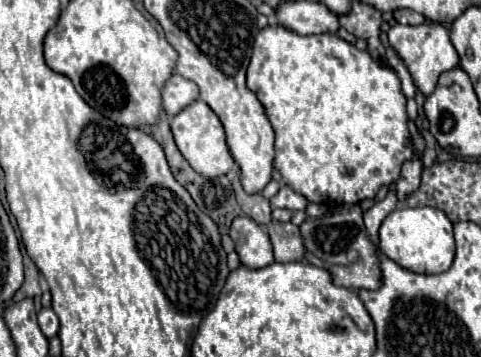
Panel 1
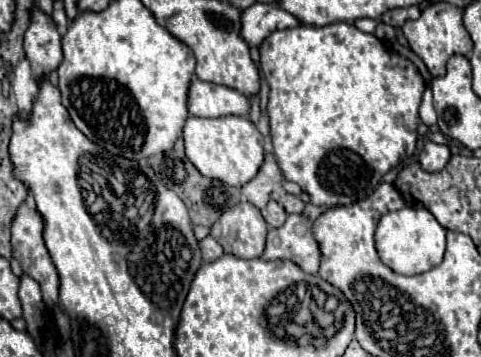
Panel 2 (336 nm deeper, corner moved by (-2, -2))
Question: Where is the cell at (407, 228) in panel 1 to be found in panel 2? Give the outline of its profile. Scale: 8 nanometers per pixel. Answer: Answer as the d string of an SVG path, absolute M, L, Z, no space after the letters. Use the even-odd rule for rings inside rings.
M405 207L381 217L375 231L375 247L379 259L399 275L419 275L431 271L443 261L445 253L445 229L423 207Z

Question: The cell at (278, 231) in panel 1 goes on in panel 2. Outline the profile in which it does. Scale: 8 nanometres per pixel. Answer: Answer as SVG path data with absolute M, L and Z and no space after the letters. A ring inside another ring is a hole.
M269 201L269 205L263 209L263 217L269 227L281 227L287 219L287 213L277 201Z

